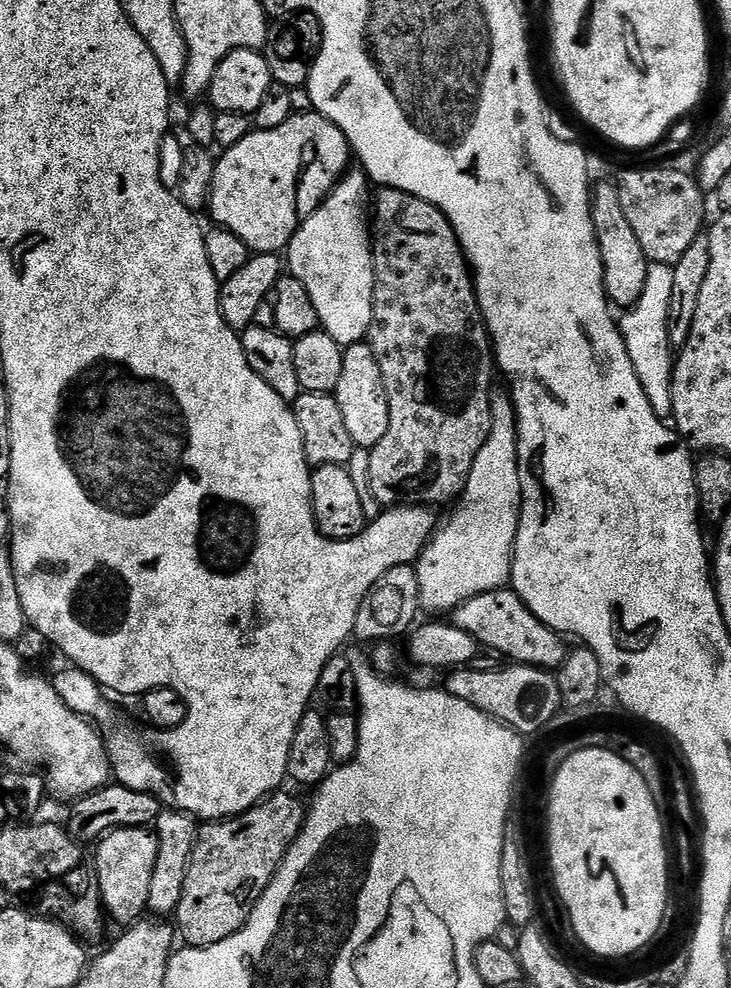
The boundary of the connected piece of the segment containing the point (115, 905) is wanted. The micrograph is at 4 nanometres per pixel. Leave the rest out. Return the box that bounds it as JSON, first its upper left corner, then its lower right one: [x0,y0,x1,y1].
[95,828,158,926]

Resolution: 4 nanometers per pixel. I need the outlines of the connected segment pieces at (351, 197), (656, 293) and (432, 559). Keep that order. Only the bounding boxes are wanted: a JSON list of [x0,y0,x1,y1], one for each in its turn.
[[286,171,374,346],[618,263,674,422],[414,394,520,613]]

